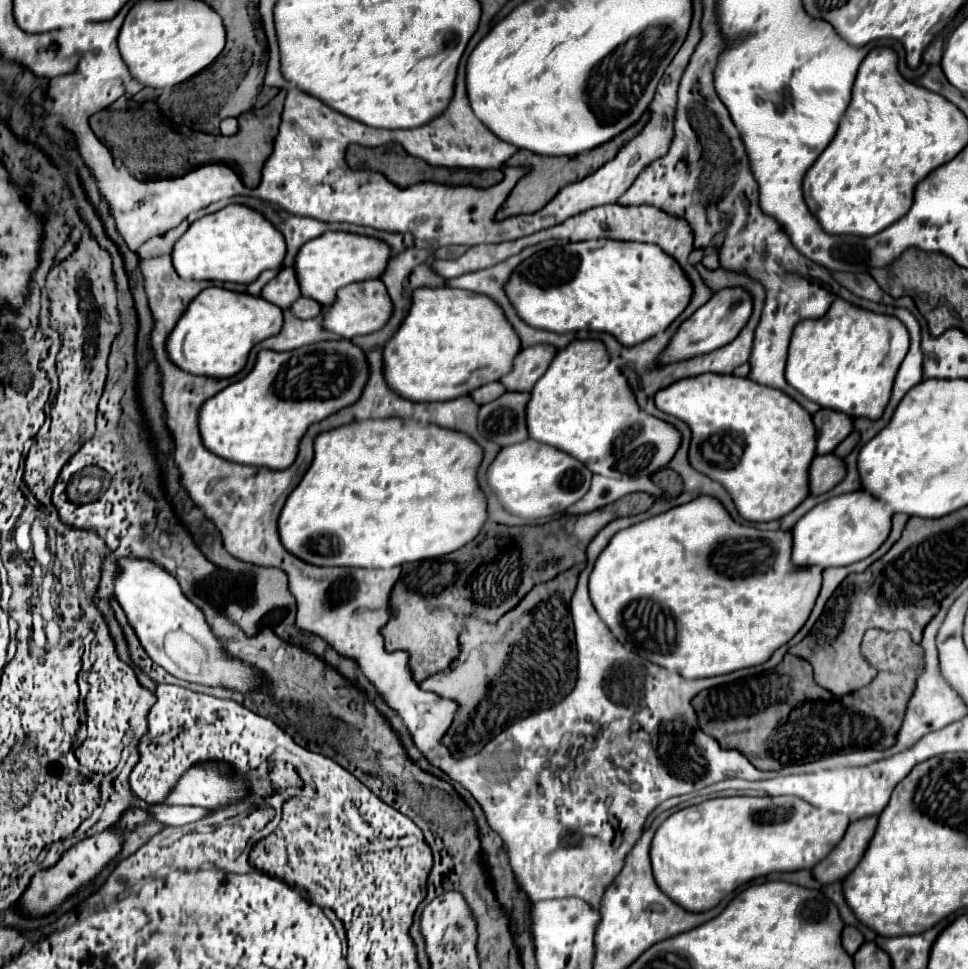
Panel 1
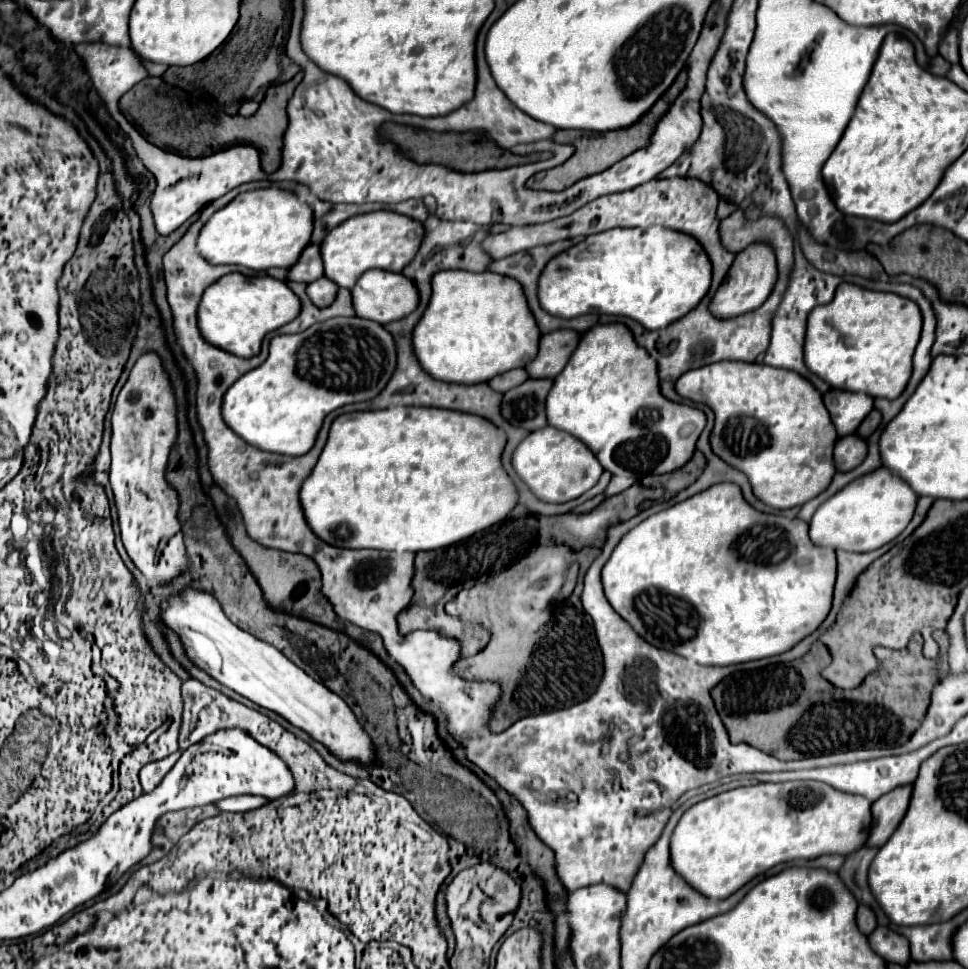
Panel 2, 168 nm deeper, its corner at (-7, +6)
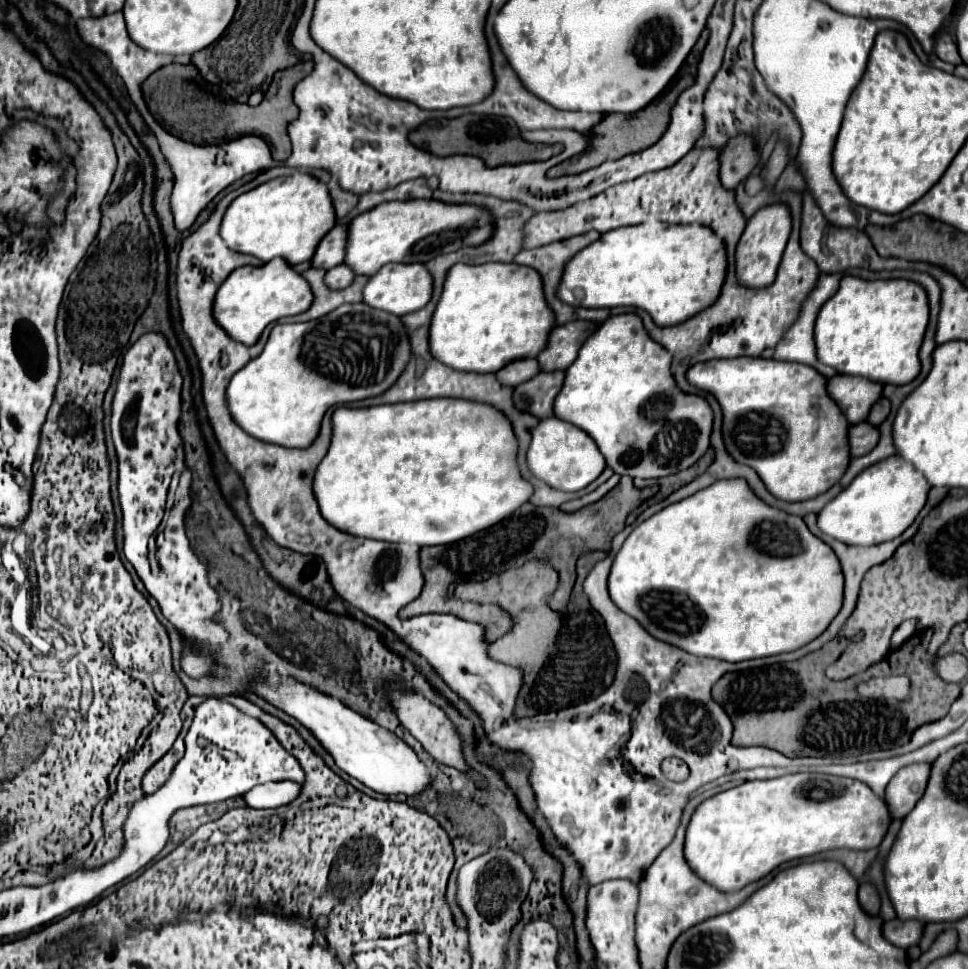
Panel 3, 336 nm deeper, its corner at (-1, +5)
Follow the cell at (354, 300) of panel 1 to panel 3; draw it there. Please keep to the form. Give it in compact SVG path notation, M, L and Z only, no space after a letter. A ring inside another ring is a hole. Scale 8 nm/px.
M391 262L387 266L383 266L383 270L379 270L375 276L371 276L371 280L367 282L367 286L363 288L363 300L379 310L391 310L391 314L397 316L405 316L409 312L421 310L433 296L433 276L429 274L427 266L421 262L413 262L413 264L401 264L401 262Z

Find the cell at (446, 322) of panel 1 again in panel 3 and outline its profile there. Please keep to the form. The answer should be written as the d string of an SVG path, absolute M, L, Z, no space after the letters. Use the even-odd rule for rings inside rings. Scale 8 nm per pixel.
M459 262L447 274L443 296L431 320L431 352L437 360L461 372L497 372L517 358L537 358L537 354L547 348L549 334L555 326L553 320L555 314L547 306L543 280L535 268L515 262L489 262L479 266Z

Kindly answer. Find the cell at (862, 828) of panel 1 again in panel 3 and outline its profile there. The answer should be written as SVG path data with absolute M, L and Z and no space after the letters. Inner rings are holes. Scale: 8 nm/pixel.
M919 762L901 768L887 786L887 804L893 818L903 818L913 810L919 798L925 794L925 786L931 774L931 764Z

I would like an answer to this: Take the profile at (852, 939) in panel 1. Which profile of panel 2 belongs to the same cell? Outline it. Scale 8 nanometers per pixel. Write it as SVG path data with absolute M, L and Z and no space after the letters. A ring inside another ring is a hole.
M859 905L859 909L857 909L857 927L863 935L869 935L877 927L877 919L875 919L873 911L865 905Z

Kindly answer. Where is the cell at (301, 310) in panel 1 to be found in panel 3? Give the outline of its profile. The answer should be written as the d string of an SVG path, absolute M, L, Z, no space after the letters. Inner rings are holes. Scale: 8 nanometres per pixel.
M347 264L335 266L335 268L329 270L327 276L325 276L325 282L327 282L327 286L329 286L331 290L347 288L353 280L355 280L355 272L353 272L353 268L347 266Z

